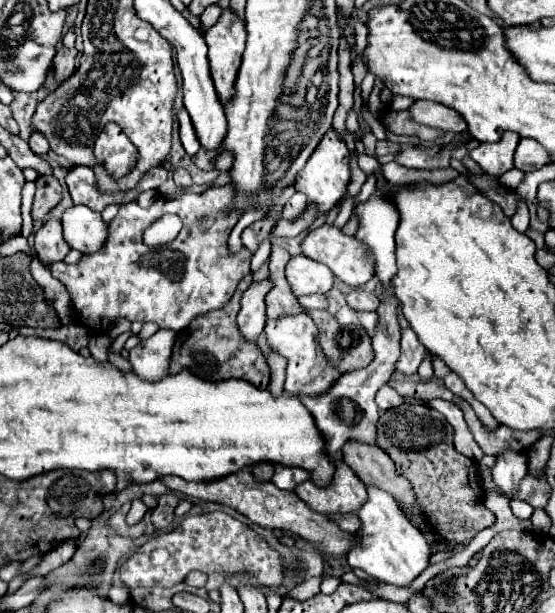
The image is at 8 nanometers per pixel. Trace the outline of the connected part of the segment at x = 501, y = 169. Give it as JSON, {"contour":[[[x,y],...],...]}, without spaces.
{"contour":[[[506,132],[500,142],[480,144],[476,150],[470,152],[470,156],[476,160],[476,164],[482,168],[486,176],[500,178],[504,172],[514,168],[514,150],[518,142],[520,142],[518,134]]]}

